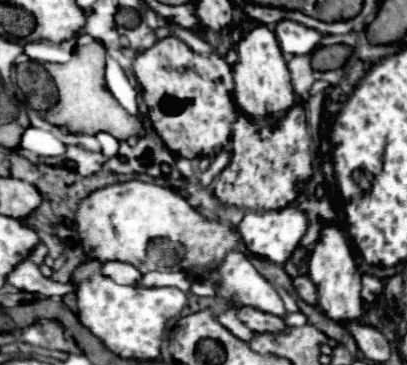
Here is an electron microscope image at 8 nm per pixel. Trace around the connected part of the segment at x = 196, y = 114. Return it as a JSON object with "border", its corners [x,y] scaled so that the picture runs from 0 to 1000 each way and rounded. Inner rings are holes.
{"border":[[[428,96],[388,107],[329,162],[329,205],[349,238],[364,321],[408,403],[457,436],[521,430],[560,403],[585,299],[526,173]]]}

